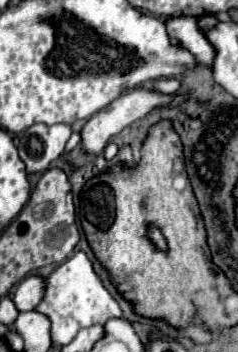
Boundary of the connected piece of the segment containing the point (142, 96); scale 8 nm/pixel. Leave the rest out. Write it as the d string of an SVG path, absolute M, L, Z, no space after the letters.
M138 87L138 89L130 89L126 93L122 93L122 97L118 97L118 101L112 101L106 109L100 109L94 117L90 117L84 127L80 129L80 137L82 137L82 149L90 155L100 155L108 143L110 137L118 135L124 127L128 127L130 123L142 119L148 111L152 111L154 107L158 105L178 105L186 99L186 95L178 95L178 97L172 97L172 95L160 95L148 87Z

